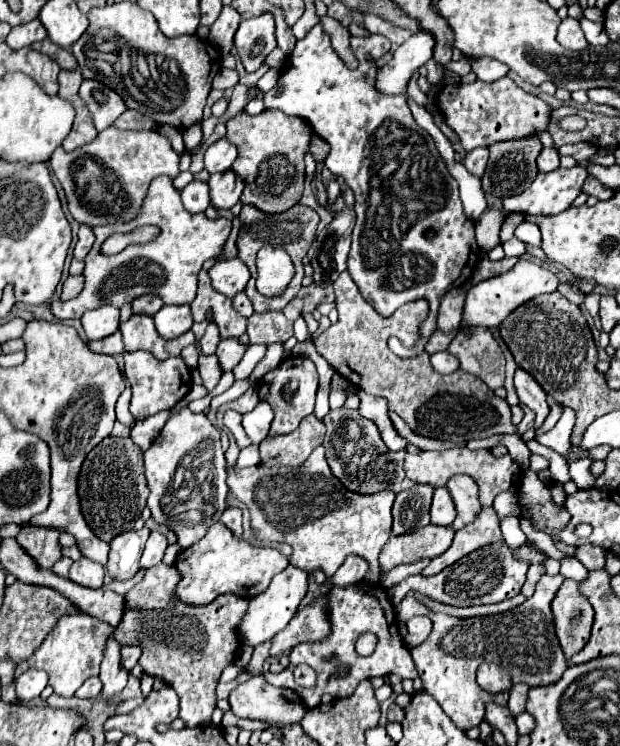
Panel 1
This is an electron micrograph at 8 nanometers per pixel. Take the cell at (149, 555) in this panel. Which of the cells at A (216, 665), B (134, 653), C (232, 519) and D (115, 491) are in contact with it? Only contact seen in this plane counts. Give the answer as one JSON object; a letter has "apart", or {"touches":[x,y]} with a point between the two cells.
{"A":{"touches":[153,566]},"B":"apart","C":"apart","D":"apart"}

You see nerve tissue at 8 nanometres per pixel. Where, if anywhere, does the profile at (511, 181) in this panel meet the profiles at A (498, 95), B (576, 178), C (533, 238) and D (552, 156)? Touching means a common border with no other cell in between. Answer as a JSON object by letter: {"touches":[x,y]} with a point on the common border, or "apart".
{"A":{"touches":[512,139]},"B":{"touches":[523,190]},"C":"apart","D":{"touches":[536,160]}}

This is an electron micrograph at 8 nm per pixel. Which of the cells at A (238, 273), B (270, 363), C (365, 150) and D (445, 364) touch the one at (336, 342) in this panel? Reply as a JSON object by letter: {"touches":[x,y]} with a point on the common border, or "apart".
{"A":"apart","B":"apart","C":{"touches":[390,315]},"D":{"touches":[439,372]}}

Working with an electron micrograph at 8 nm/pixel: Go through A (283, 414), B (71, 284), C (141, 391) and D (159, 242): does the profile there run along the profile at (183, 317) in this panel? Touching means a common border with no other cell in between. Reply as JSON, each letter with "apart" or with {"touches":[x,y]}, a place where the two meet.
{"A":"apart","B":"apart","C":"apart","D":{"touches":[177,304]}}

